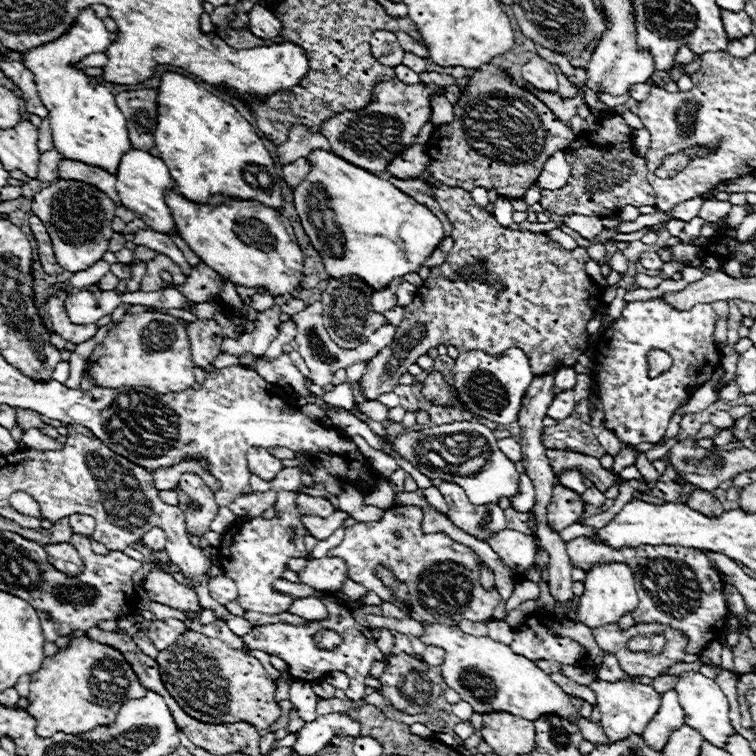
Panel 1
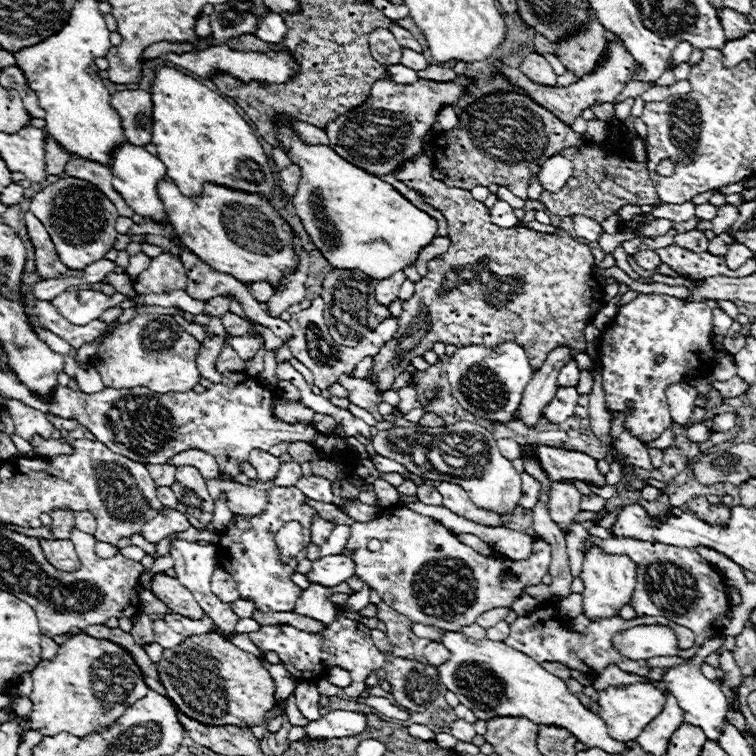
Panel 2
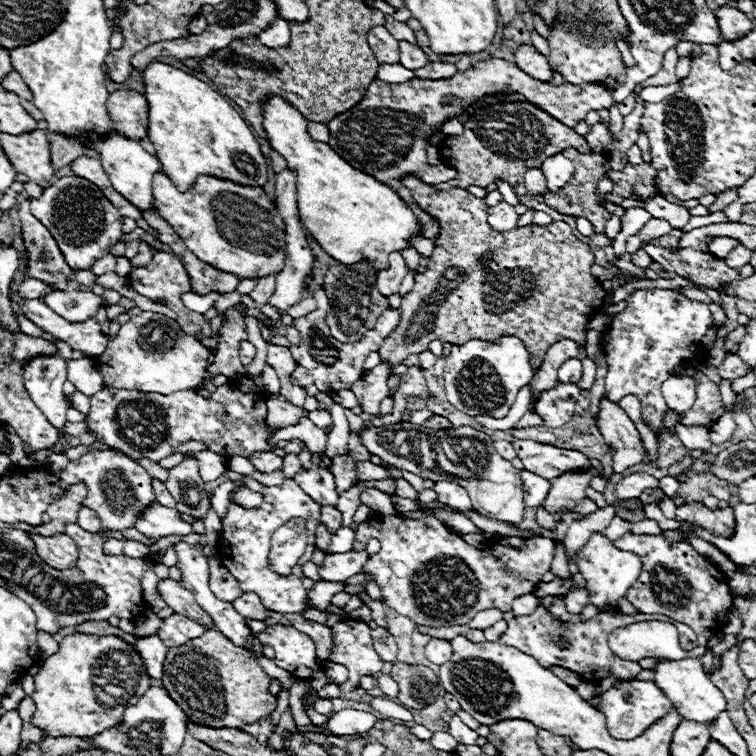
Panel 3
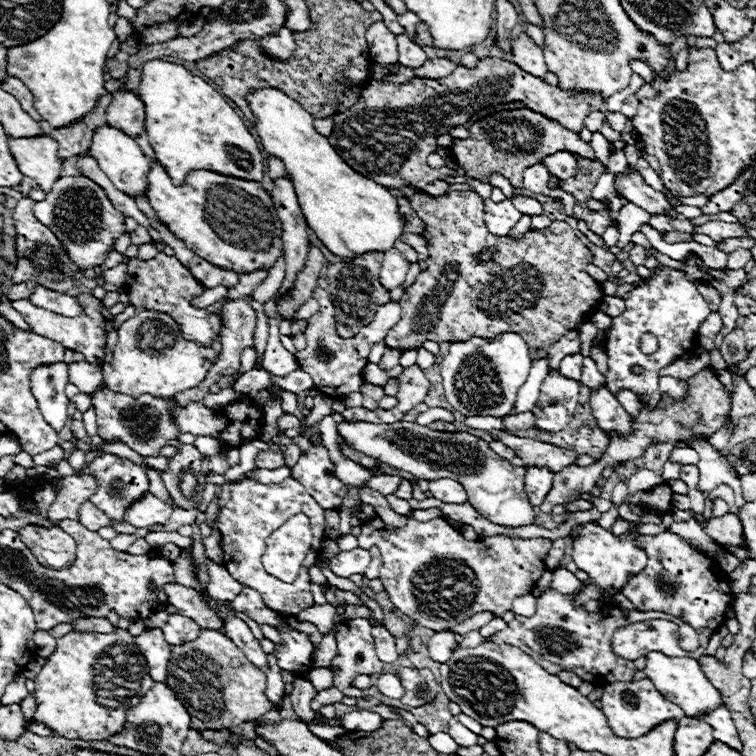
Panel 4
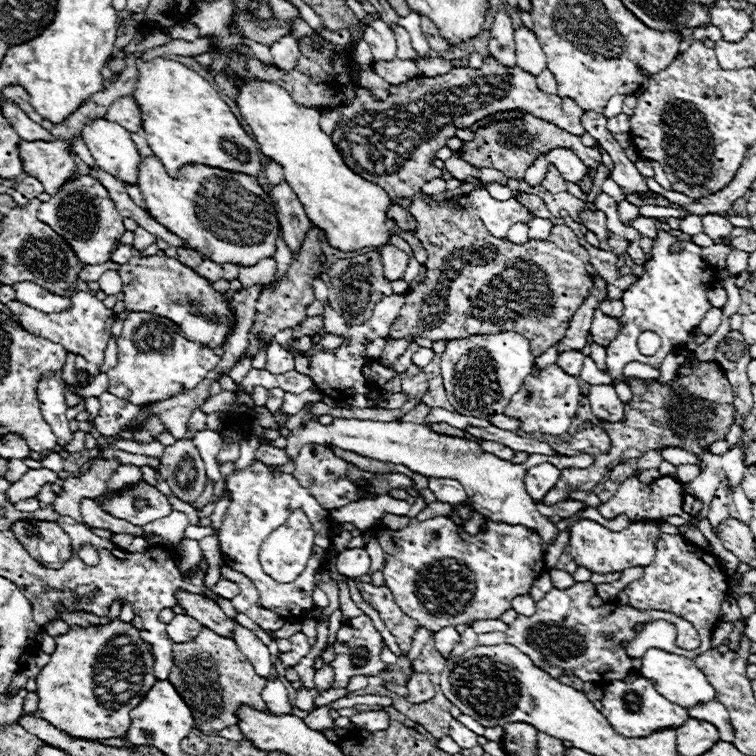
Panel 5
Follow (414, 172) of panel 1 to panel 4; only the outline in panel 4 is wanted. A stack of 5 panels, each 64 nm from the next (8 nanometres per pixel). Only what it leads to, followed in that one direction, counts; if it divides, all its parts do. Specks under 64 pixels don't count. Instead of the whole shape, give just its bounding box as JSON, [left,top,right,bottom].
[384,190,604,360]

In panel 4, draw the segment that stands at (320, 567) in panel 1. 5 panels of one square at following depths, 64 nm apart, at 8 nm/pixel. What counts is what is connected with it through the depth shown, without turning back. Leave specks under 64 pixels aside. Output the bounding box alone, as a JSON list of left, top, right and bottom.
[328,548,370,578]

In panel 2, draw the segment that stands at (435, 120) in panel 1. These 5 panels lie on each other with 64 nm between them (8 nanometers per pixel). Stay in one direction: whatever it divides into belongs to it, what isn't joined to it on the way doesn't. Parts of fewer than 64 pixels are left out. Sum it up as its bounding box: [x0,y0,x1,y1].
[432,106,458,132]

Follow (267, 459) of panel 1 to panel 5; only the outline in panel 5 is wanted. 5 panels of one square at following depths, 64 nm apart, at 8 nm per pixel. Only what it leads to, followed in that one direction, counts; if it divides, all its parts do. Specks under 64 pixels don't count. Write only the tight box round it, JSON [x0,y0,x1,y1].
[256,444,288,466]

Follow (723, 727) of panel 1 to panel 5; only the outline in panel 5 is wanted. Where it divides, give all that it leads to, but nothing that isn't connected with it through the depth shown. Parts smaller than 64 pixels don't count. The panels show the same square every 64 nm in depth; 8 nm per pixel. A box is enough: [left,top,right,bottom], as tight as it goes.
[640,650,716,708]

